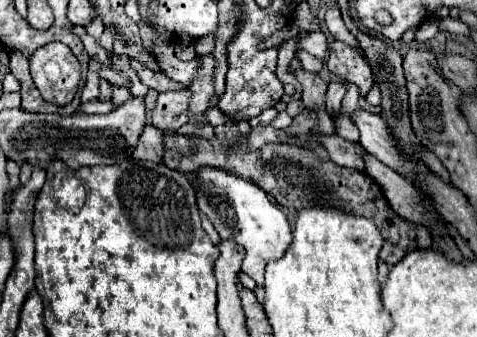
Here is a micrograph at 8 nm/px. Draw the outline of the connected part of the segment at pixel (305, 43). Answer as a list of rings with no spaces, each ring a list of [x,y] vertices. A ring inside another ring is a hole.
[[[311,32],[311,34],[305,34],[299,38],[299,48],[325,60],[327,58],[327,38],[323,32]]]

